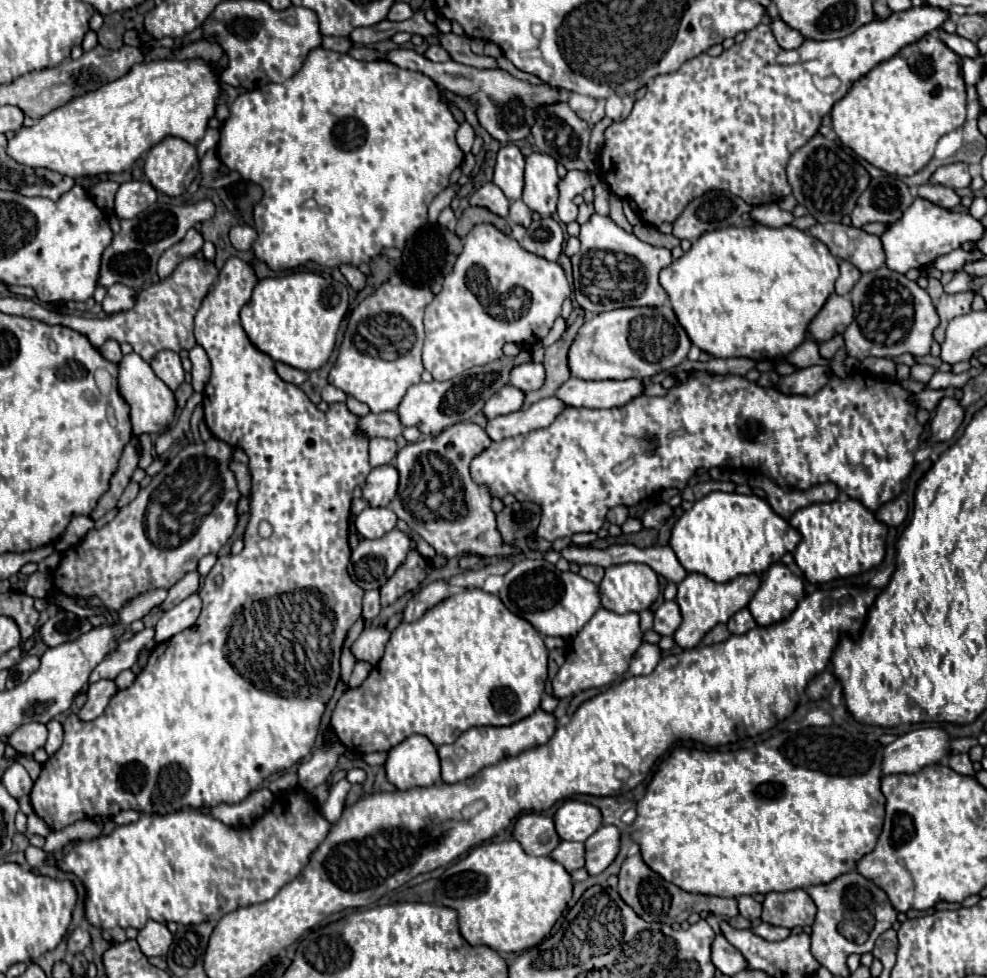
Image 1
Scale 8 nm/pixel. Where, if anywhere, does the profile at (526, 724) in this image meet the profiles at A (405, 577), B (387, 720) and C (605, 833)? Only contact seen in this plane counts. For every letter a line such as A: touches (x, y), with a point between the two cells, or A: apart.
A: apart
B: touches (488, 725)
C: apart

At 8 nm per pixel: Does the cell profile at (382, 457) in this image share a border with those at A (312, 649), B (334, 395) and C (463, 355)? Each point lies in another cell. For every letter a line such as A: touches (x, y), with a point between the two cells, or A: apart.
A: touches (367, 454)
B: apart
C: apart

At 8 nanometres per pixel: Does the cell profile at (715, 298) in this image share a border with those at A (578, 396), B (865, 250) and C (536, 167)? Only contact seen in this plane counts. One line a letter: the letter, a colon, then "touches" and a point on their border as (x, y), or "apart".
A: apart
B: touches (822, 243)
C: apart

